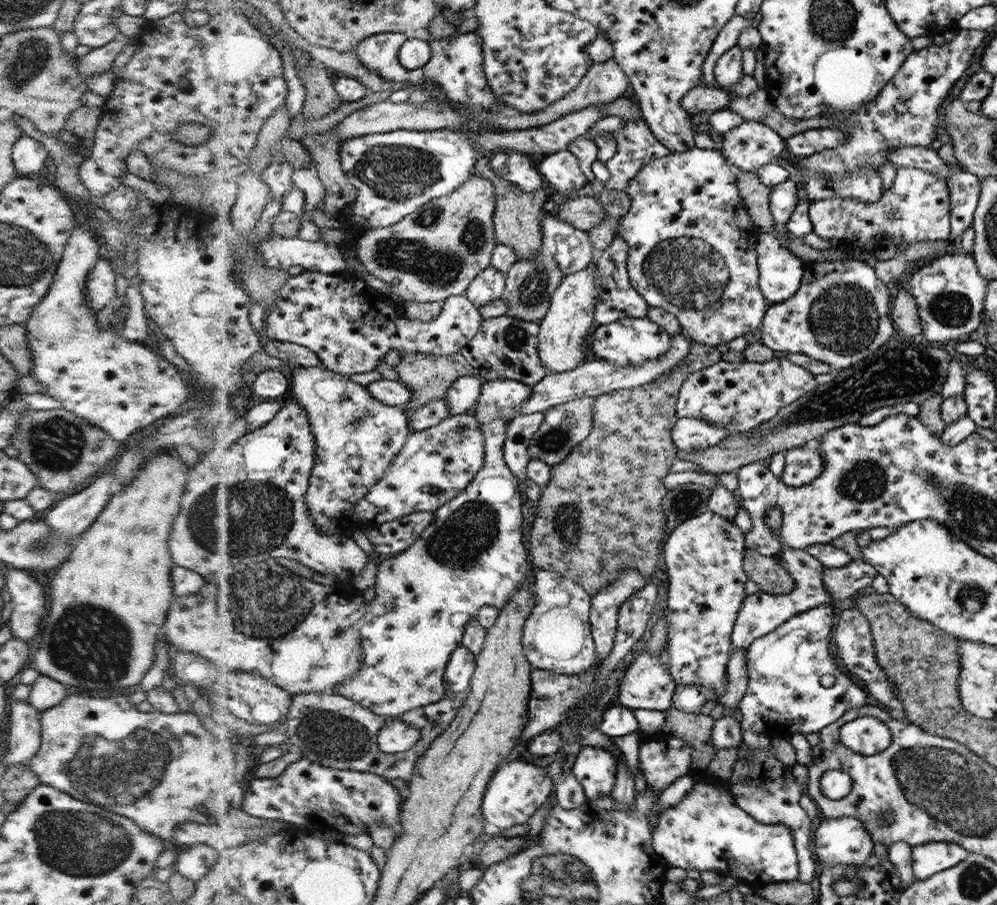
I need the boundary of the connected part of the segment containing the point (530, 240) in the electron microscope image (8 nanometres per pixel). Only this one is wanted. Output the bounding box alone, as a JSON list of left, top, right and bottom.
[474,155,550,260]

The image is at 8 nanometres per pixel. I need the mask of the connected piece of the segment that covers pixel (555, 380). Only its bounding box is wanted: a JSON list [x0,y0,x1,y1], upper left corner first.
[521,329,692,414]

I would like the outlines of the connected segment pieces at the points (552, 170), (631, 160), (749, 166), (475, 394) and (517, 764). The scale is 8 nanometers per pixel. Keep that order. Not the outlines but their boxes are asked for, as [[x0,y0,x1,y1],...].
[[539,150,588,194],[604,119,672,191],[722,120,786,173],[447,374,483,416],[483,755,553,830]]

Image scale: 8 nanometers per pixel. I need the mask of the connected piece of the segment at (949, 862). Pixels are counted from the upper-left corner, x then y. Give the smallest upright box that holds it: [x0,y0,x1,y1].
[911,842,969,881]

